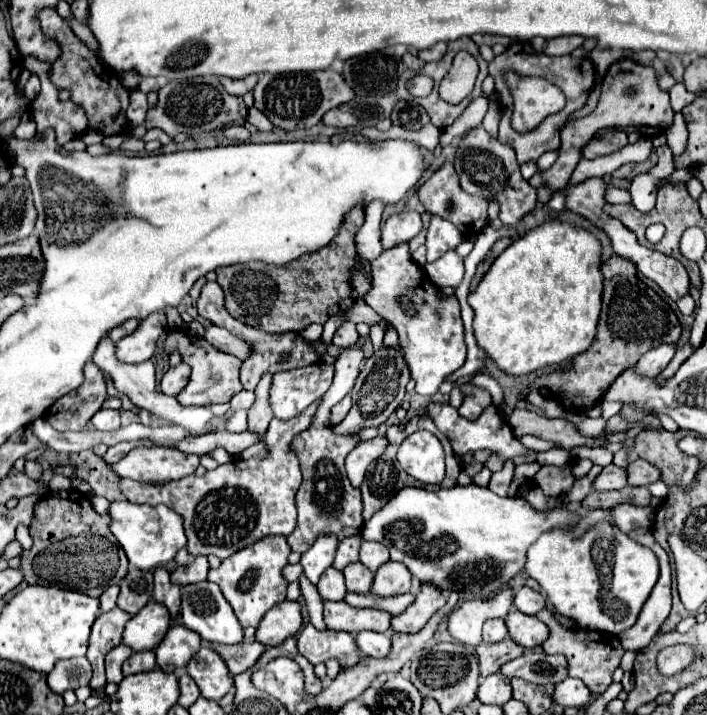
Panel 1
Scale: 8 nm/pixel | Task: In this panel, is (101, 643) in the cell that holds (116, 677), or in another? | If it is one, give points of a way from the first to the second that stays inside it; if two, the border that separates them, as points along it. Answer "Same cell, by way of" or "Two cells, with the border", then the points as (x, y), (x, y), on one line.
Two cells, with the border (107, 682), (107, 677), (105, 674), (105, 656), (108, 654), (108, 651), (111, 651), (114, 647), (116, 647), (116, 645), (119, 645), (122, 642)

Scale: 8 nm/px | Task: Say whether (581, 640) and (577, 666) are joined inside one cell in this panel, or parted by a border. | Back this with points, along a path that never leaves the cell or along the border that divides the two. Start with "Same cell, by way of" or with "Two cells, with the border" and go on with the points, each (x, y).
Same cell, by way of (579, 653)

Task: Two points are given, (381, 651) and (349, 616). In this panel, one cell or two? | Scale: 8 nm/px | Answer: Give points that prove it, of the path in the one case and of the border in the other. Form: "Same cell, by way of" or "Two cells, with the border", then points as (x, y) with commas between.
Two cells, with the border (353, 634), (356, 634), (358, 633), (358, 631), (363, 630), (379, 631), (380, 633), (390, 633)

